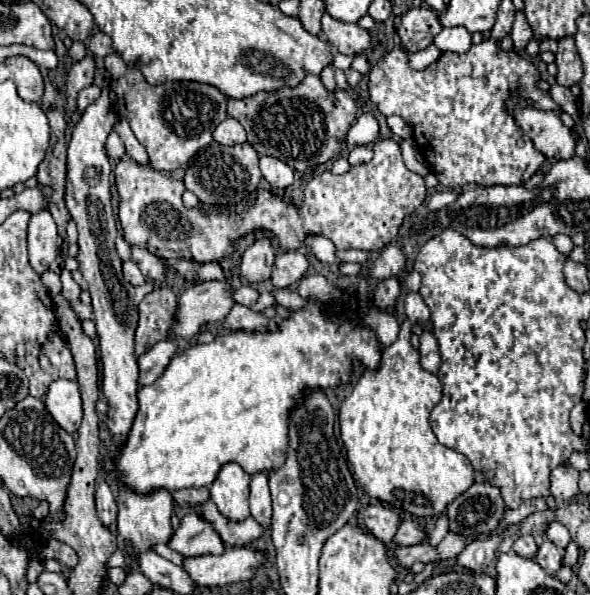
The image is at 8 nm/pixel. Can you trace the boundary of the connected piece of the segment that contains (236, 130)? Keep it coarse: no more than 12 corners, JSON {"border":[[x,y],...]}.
{"border":[[233,117],[217,125],[213,139],[221,145],[247,141],[243,125]]}

